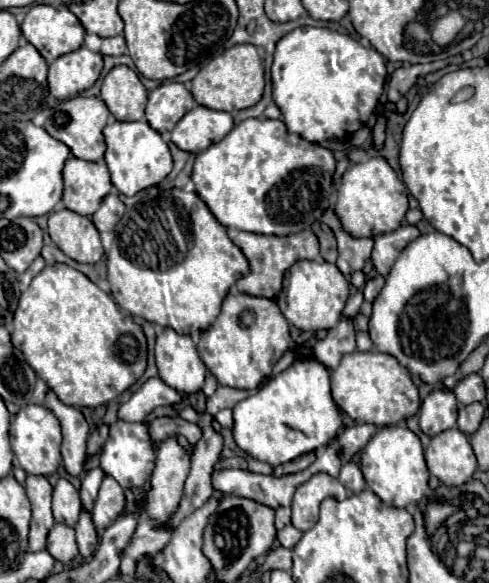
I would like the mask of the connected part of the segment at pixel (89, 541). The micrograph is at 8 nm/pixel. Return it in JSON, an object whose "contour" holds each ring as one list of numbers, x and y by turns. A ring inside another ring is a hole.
{"contour":[[86,511,80,513,80,521,76,525,76,543,80,549,80,557,84,557,84,559,92,557,98,537,96,537,96,529,92,525,92,515]]}

